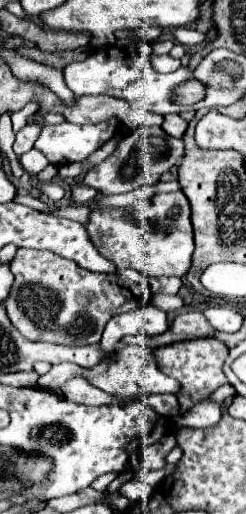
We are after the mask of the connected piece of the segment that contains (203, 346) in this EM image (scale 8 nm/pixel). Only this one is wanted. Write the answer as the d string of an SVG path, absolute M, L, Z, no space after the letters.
M203 338L203 340L185 340L179 344L169 344L161 346L155 350L157 356L157 366L163 374L173 376L181 382L181 392L177 394L179 404L181 404L181 414L189 412L195 404L205 400L211 392L215 392L219 386L229 384L227 376L223 374L223 362L229 356L229 348L221 344L215 338Z

